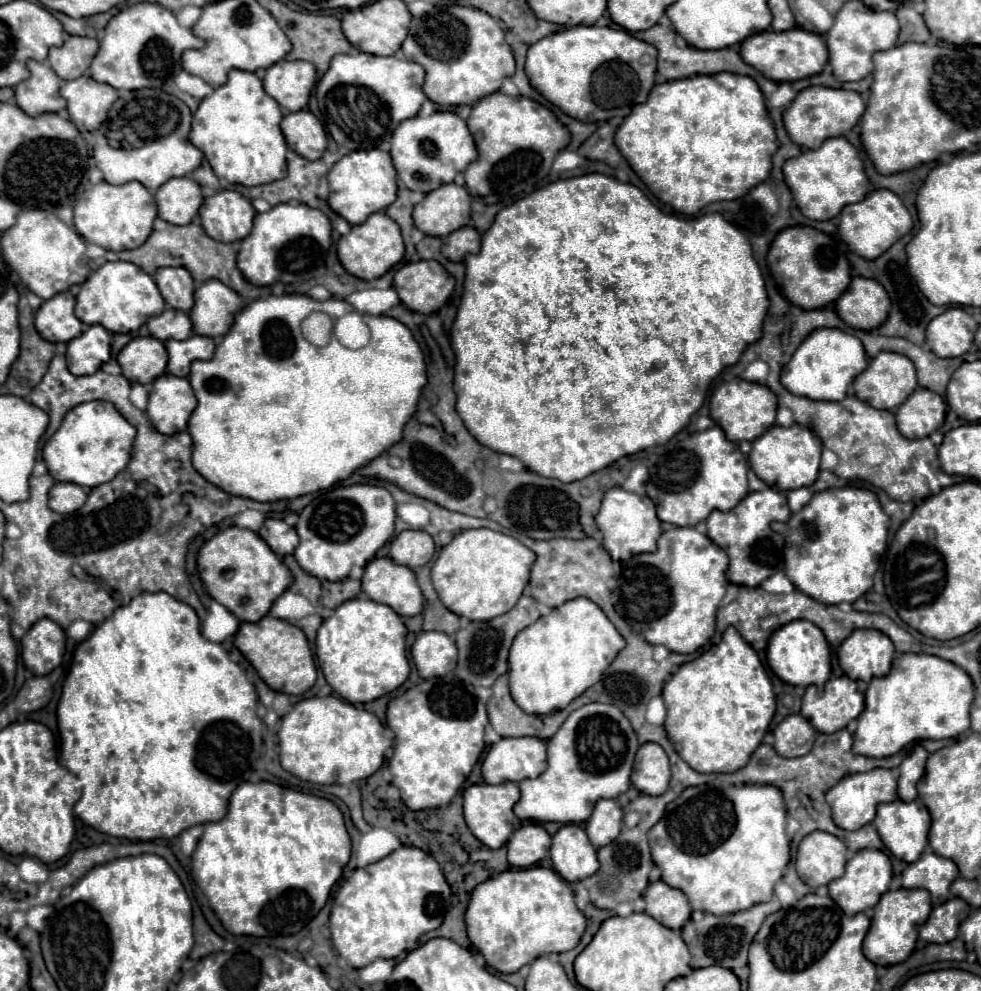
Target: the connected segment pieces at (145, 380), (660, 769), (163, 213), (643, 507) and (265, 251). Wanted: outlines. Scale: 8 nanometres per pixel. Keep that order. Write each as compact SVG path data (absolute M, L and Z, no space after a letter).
M134 337L118 355L122 375L132 383L148 385L166 373L166 347L154 337Z
M656 743L640 745L630 779L640 793L662 795L670 781L670 763L664 749Z
M186 177L170 179L156 191L158 217L172 225L188 225L198 215L202 201L200 185Z
M612 487L606 491L600 513L596 515L596 525L602 531L604 549L610 553L614 561L628 561L632 555L638 553L652 553L662 533L654 503L646 495L640 497L636 493L624 491L622 487Z
M282 203L254 217L252 233L242 239L238 269L256 287L274 283L304 283L324 269L326 253L332 245L332 227L320 209L304 203Z

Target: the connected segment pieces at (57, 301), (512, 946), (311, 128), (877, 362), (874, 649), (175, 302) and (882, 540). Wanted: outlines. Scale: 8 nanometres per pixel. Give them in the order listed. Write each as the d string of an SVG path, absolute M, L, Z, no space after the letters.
M64 291L44 301L36 311L36 329L50 343L70 341L82 333L82 321L74 315L76 299Z
M530 867L520 871L504 871L480 883L472 891L472 899L466 911L466 925L472 945L484 955L490 967L500 973L516 973L520 967L532 963L536 957L574 949L584 935L586 917L578 911L570 885L556 871L544 867Z
M302 109L298 113L288 113L282 119L280 127L288 147L298 155L302 155L304 159L316 161L324 155L328 147L324 125L308 109Z
M882 351L878 353L866 371L862 371L856 379L854 379L854 391L856 397L868 405L872 405L874 409L894 409L898 407L912 391L916 389L916 369L912 365L912 361L900 353L890 353L890 351Z
M856 629L838 649L838 661L844 673L850 679L862 679L866 683L870 683L874 677L884 677L890 671L892 659L894 659L892 641L884 633L878 633L876 629Z
M162 267L156 271L154 281L166 303L180 311L190 311L194 305L194 279L184 267Z
M842 487L816 493L812 501L788 521L784 571L794 587L816 601L854 603L872 587L872 577L888 546L888 515L868 489Z

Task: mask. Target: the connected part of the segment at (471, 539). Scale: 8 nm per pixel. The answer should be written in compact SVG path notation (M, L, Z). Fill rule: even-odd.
M466 529L440 551L432 565L432 583L452 613L470 621L490 621L516 605L534 561L536 553L514 537L490 529Z

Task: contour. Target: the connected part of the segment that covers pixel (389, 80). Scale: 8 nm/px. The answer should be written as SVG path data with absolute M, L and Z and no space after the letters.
M370 53L336 55L316 87L326 129L338 145L350 151L380 147L402 121L418 115L426 101L422 91L424 77L422 65L414 61Z

